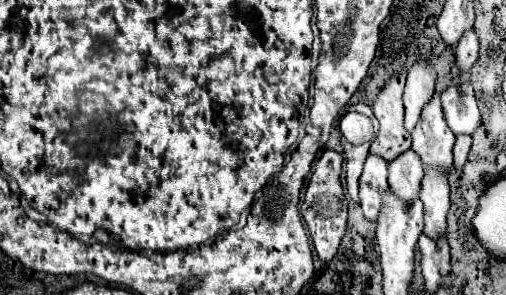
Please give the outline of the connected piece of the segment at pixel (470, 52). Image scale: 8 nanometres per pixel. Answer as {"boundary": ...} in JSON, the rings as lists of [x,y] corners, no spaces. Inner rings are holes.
{"boundary":[[[469,30],[457,44],[455,48],[455,66],[461,70],[461,72],[469,72],[471,66],[475,64],[477,60],[477,50],[479,50],[479,44],[477,44],[477,34],[475,30]]]}

